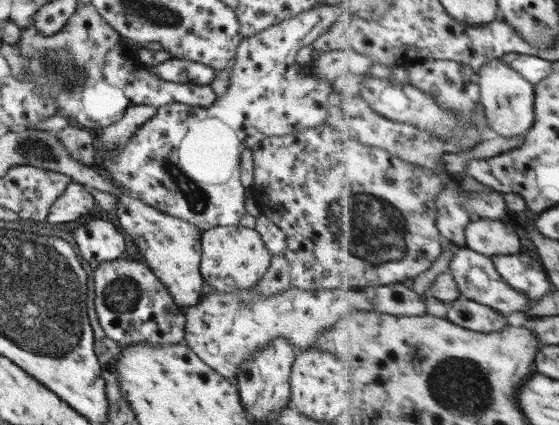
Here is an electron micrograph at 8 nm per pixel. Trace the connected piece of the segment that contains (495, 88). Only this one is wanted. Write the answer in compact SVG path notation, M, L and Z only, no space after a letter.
M502 58L493 59L479 73L481 103L485 107L488 126L502 137L525 135L535 124L535 84L510 67Z

